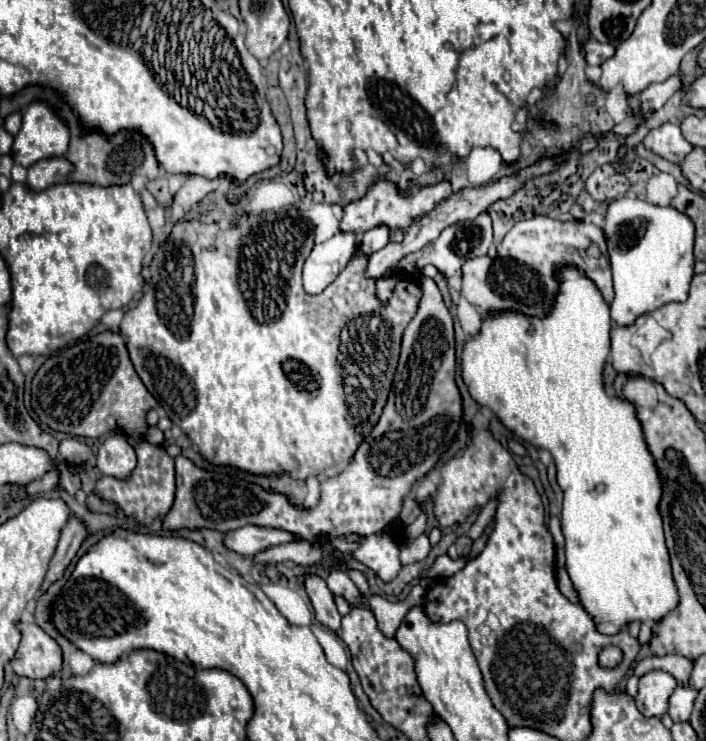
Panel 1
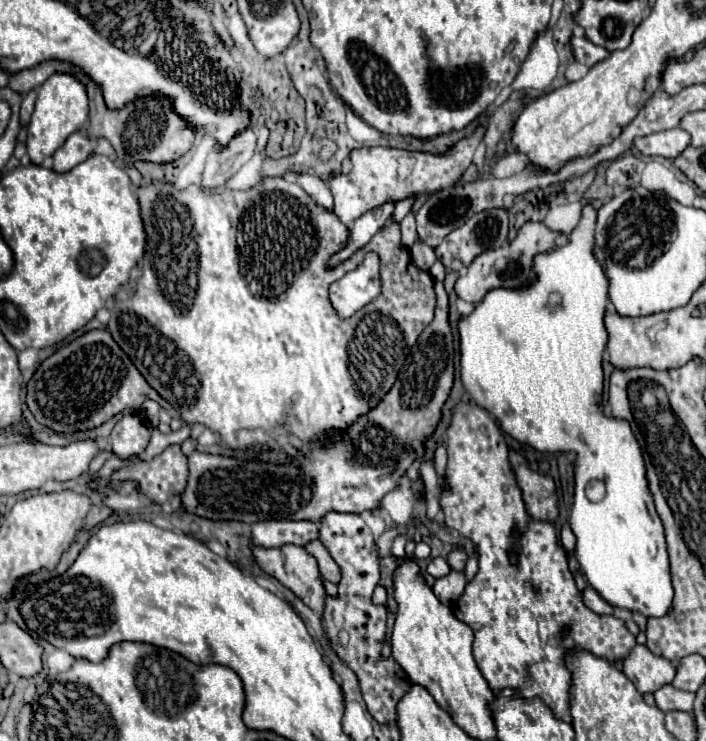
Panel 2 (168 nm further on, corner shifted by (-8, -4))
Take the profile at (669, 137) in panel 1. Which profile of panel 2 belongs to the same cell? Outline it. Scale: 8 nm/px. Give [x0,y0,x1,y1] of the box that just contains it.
[634,128,688,158]

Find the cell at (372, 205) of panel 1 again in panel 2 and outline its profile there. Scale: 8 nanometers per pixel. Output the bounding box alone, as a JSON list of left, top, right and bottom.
[328,126,486,224]

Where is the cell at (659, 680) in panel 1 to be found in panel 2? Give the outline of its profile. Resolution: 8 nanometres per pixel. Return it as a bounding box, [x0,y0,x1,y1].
[624,644,676,694]

